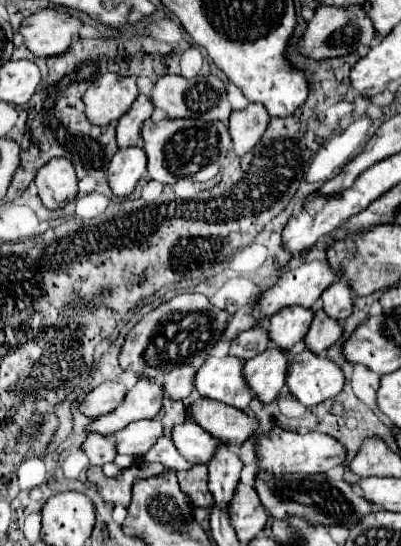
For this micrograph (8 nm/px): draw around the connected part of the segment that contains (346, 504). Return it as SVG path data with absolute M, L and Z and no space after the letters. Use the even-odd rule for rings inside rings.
M259 473L255 477L255 491L263 503L263 507L271 513L275 519L291 519L301 517L311 523L319 523L329 527L335 525L347 525L351 529L357 525L365 515L373 511L373 503L367 501L357 487L343 479L331 479L325 473L313 475L273 475L273 473Z

